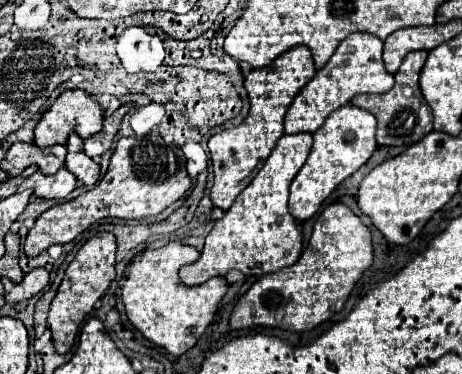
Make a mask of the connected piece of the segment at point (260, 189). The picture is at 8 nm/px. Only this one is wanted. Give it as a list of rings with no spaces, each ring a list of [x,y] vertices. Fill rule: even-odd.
[[[310,133],[282,135],[278,139],[274,151],[264,161],[252,183],[236,197],[224,217],[214,223],[200,259],[180,269],[180,279],[184,285],[202,285],[210,277],[226,275],[232,269],[238,269],[244,275],[260,277],[296,263],[302,253],[302,235],[296,219],[288,211],[288,187],[296,173],[304,167],[310,149]]]

